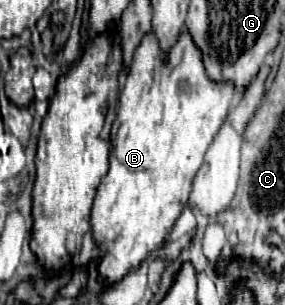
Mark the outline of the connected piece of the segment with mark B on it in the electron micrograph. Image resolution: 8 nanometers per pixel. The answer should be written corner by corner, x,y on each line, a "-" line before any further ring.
187,31
181,33
177,45
169,51
167,63
163,63
159,57
159,45
153,33
145,35
141,45
137,47
129,75
125,77
125,83
121,87
119,109
111,129
109,173
103,177
97,189
89,221
91,237
103,251
97,271
99,277
103,277
103,285
107,289
139,269
139,265
149,261
151,255
167,243
167,237
175,227
179,215
185,207
189,207
187,201
193,179
203,163
207,147
211,145
213,137
219,133
219,127
227,117
233,93
233,85
209,81
209,77
205,77
201,53
197,53
197,47
193,45

